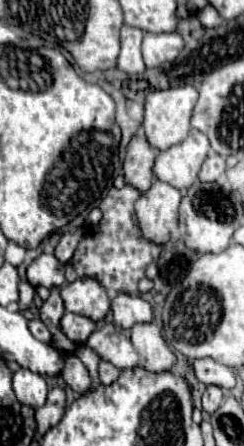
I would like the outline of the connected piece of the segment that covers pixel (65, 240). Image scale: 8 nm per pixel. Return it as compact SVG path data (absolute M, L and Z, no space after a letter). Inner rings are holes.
M76 229L74 233L64 233L62 239L60 239L60 243L58 243L58 247L54 249L56 259L62 261L62 263L68 263L70 257L74 255L74 249L80 243L80 239L82 239L82 229Z

